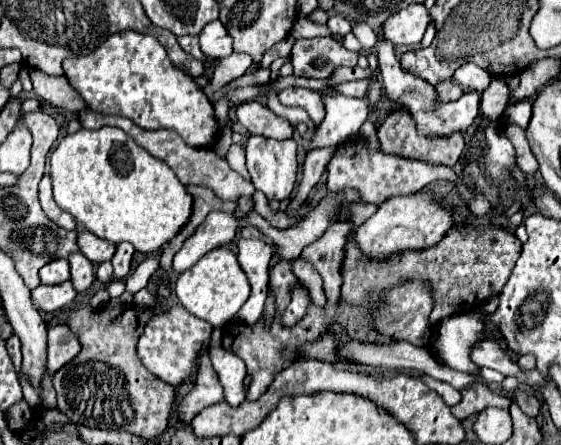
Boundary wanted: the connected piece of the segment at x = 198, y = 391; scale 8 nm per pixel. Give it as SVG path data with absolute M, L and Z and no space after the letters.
M206 348L198 360L198 374L196 374L194 388L178 404L178 420L182 424L190 424L190 420L198 412L202 412L206 406L212 406L220 400L224 400L224 392L216 378L216 372L212 368L210 354Z

